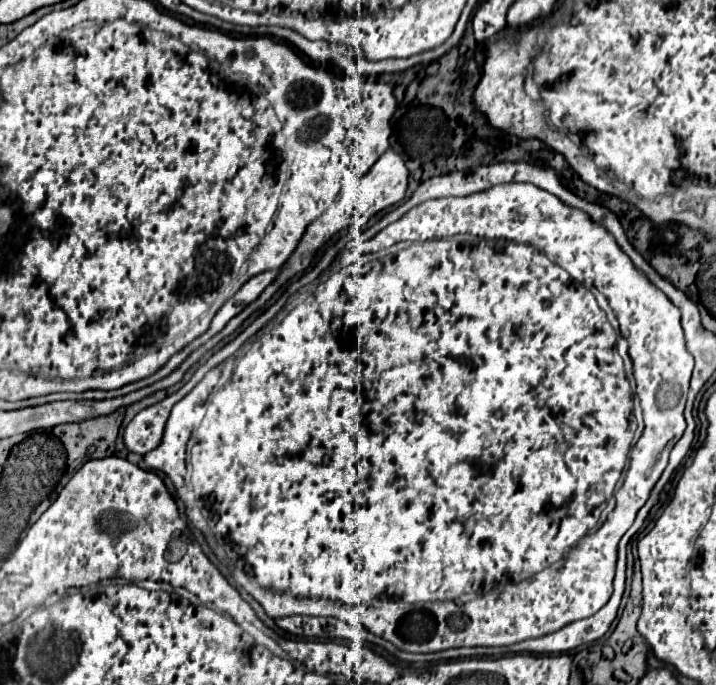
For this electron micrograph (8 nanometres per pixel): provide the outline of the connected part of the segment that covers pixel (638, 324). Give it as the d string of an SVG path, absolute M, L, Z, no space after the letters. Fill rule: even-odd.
M528 183L494 185L492 189L472 193L472 197L424 201L368 241L382 243L380 251L363 253L364 243L354 249L346 246L316 281L306 285L311 291L304 301L292 304L290 297L286 308L266 324L262 332L256 333L259 337L248 340L249 344L244 343L238 350L239 355L211 369L182 401L178 401L170 413L160 445L144 455L144 463L150 469L164 471L172 479L180 500L186 505L186 517L204 537L210 531L204 513L216 513L210 515L210 519L216 519L215 535L224 545L214 545L212 535L210 549L228 565L236 583L248 585L246 591L272 619L290 615L330 615L350 625L362 623L370 633L390 641L402 651L436 653L454 647L514 645L556 633L572 621L594 615L612 595L618 541L650 497L650 491L668 463L670 449L686 429L682 411L688 397L694 357L686 351L680 311L632 265L632 259L616 245L604 225L596 225L584 211L572 209L558 197ZM484 325L492 325L492 333L484 333ZM633 363L636 393L642 403L646 425L639 438L634 433L638 427L632 413L634 391L624 373L624 369L633 371ZM615 493L616 507L601 527L598 525L601 513Z

